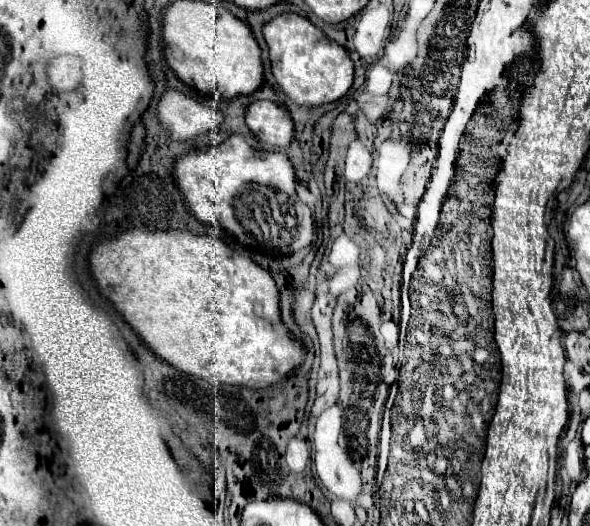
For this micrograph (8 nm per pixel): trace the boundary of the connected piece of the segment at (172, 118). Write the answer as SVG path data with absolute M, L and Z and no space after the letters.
M168 89L158 103L158 119L174 141L188 141L218 128L224 116L210 105Z

